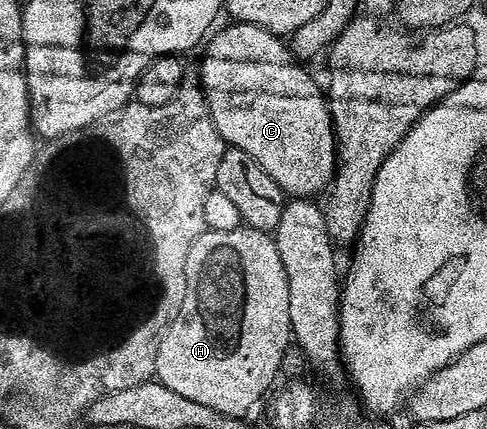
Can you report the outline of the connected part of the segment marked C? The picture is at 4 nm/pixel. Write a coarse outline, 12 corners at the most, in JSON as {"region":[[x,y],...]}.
{"region":[[229,23],[199,76],[226,146],[286,194],[333,179],[322,86],[278,34]]}

